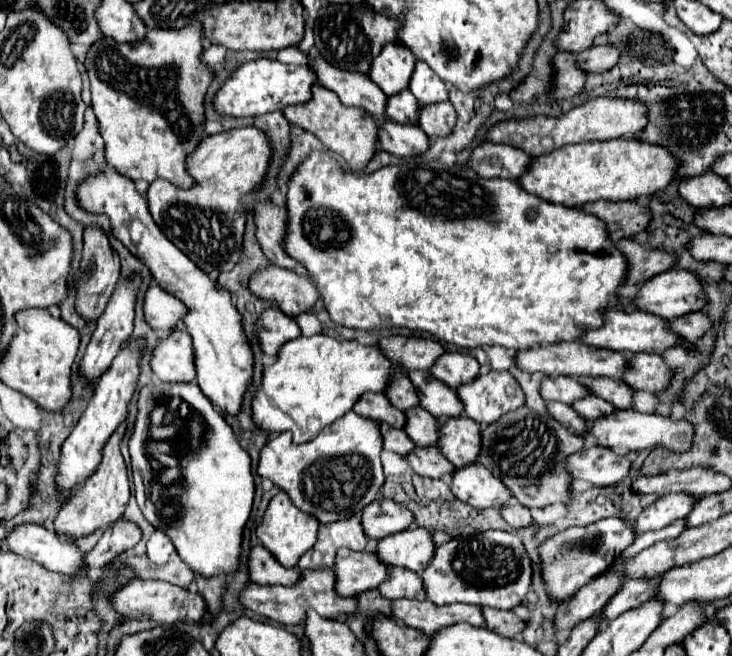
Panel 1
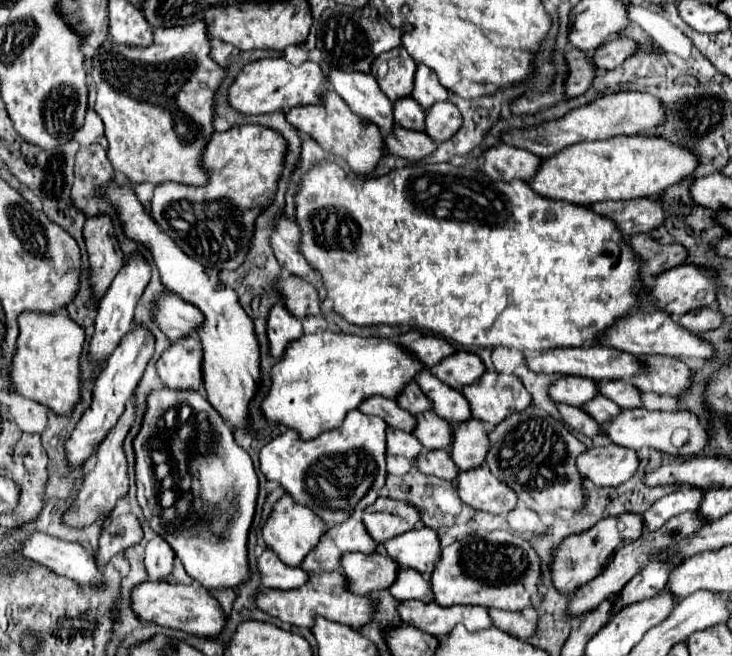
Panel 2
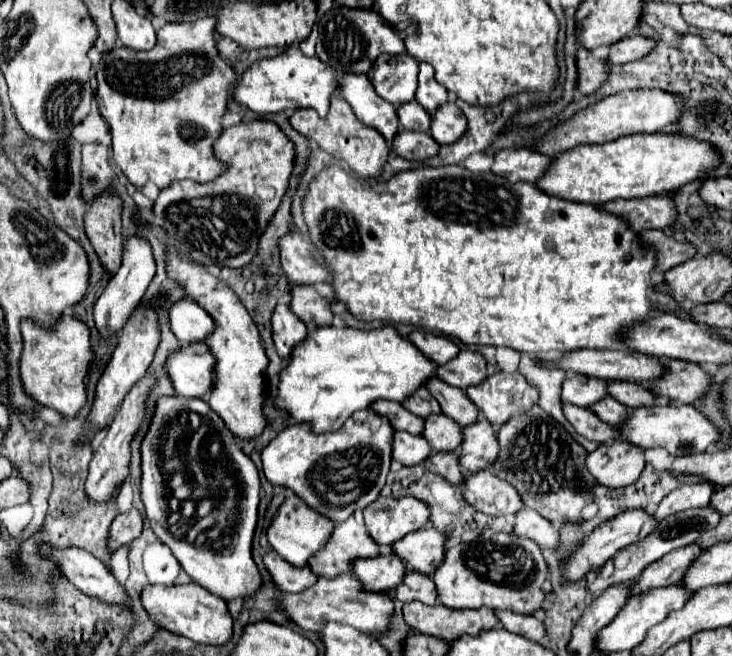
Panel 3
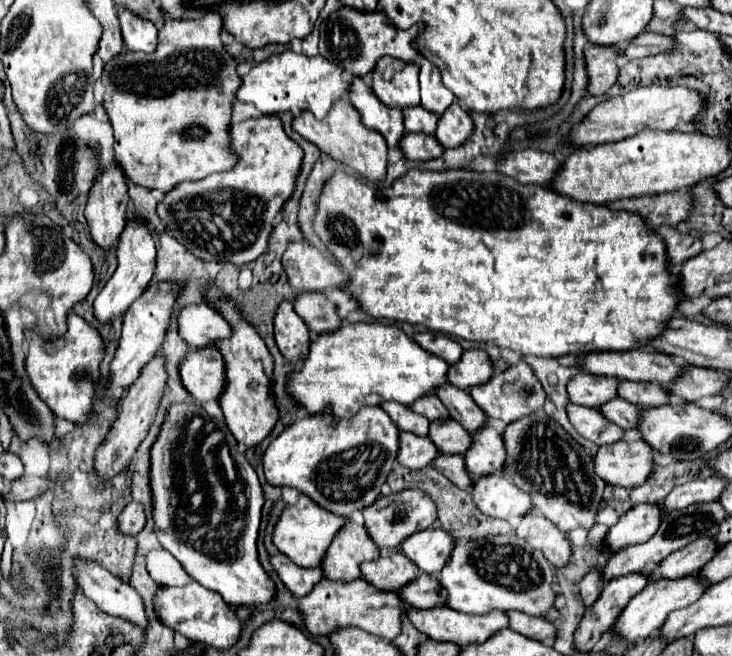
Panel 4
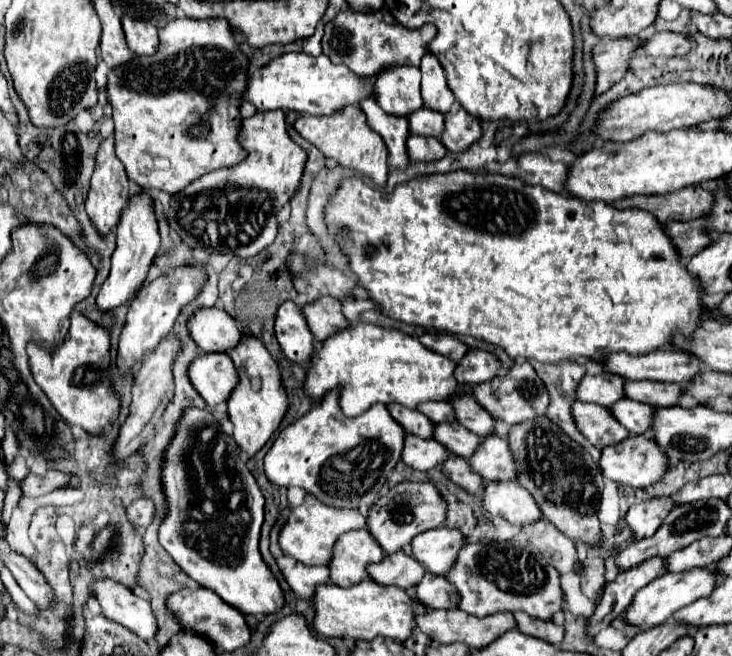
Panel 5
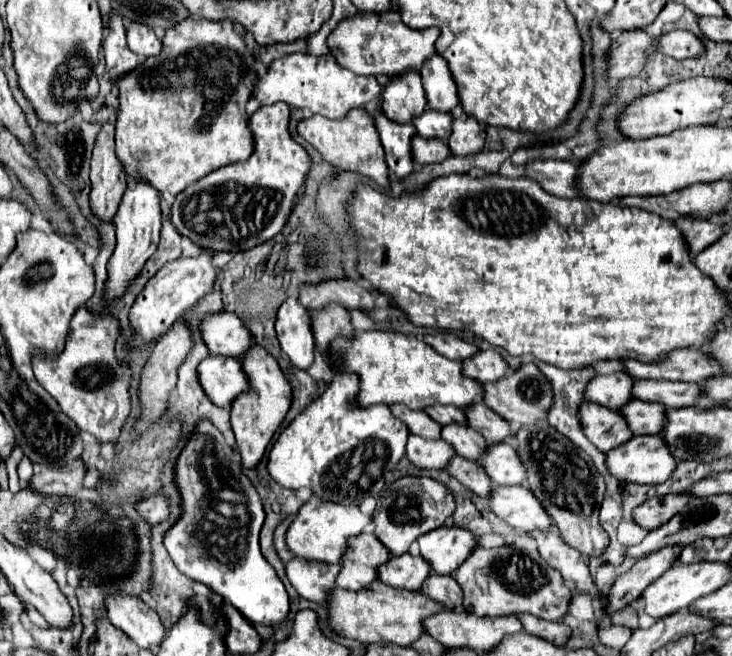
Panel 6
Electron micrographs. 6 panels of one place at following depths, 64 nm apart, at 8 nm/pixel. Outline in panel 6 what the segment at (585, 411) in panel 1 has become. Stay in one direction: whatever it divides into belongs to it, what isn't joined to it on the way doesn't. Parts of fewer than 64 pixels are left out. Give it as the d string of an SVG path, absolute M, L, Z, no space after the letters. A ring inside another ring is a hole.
M632 400L620 410L634 434L662 434L666 426L666 406Z

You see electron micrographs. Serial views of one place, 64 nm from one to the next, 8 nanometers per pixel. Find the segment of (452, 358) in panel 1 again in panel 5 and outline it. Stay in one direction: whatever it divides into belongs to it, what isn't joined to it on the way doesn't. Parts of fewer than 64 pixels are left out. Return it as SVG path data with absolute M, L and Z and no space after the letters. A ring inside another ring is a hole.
M470 350L458 364L458 370L454 376L462 384L482 384L496 376L502 362L496 358L496 354L488 350Z

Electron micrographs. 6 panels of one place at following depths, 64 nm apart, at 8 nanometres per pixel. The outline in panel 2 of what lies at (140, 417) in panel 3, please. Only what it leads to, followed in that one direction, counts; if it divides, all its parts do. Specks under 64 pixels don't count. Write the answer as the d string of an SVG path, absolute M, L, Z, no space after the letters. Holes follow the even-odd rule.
M128 400L124 414L118 418L116 426L108 432L108 436L100 442L92 472L86 474L86 480L84 480L84 486L78 494L76 504L64 516L66 524L70 524L70 526L92 524L100 514L108 514L116 506L116 500L128 492L128 460L124 454L124 438L128 436L128 432L132 428L134 416L136 416L136 404L134 404L134 400Z

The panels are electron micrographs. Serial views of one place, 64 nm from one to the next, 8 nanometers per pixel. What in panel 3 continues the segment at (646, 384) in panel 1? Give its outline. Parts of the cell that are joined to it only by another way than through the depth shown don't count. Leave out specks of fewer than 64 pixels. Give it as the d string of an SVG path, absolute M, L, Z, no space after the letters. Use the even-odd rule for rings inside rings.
M664 358L662 362L668 366L666 378L650 384L650 390L658 392L658 396L680 400L682 404L694 404L712 388L712 376L702 366L674 358Z

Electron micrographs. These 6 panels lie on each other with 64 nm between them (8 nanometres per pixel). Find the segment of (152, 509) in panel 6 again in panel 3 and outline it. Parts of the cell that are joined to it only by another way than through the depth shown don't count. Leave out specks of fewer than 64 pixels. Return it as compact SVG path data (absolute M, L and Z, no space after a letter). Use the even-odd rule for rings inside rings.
M130 508L124 514L118 514L110 526L108 544L112 550L126 546L142 534L142 514L136 508Z

